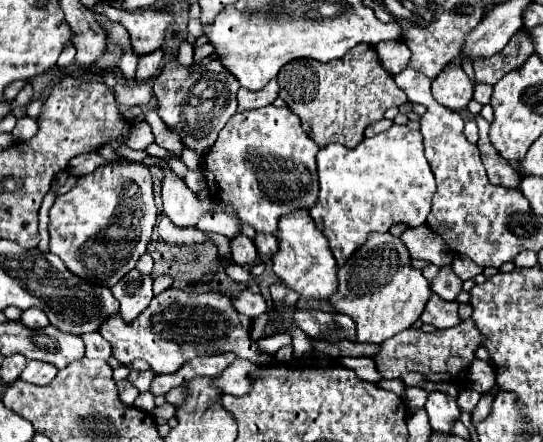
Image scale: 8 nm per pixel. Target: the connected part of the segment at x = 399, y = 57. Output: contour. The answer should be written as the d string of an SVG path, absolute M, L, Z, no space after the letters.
M390 40L390 42L380 42L376 46L380 64L390 72L390 74L398 74L406 68L408 58L410 58L410 48L406 48L402 44L402 40Z

